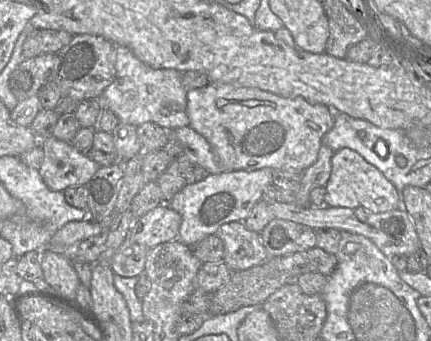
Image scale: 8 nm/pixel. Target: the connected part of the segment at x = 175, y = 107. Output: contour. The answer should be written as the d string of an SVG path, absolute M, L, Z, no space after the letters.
M116 46L115 70L115 79L98 98L101 109L111 110L119 122L136 127L152 122L170 131L189 125L187 90L181 83L181 72L151 68L125 46Z

